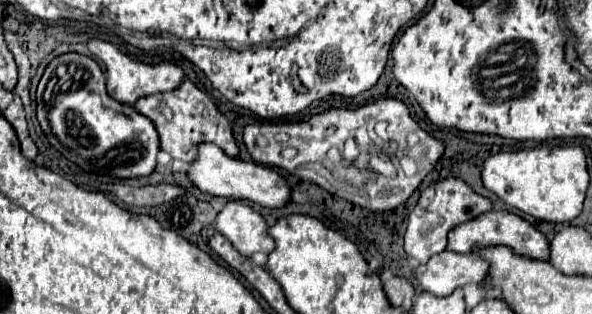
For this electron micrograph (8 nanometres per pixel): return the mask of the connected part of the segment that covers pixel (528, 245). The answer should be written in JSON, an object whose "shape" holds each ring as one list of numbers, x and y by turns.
{"shape":[[508,210,486,212,486,216,476,216,476,220,468,220,468,224,460,224,460,228,452,228,452,232,448,232,448,250,452,252,470,252,474,246,496,246,496,244,510,246,516,254,528,258,548,260,548,238,542,232,538,232,530,222]]}

